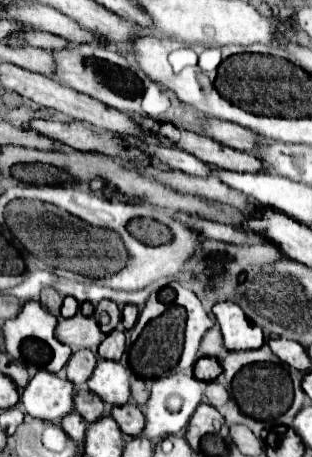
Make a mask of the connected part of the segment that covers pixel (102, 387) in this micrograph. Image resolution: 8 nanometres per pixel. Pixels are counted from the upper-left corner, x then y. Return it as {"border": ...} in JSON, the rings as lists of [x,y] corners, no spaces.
{"border":[[[100,359],[92,377],[88,379],[88,387],[102,401],[110,405],[126,405],[130,401],[131,390],[126,369],[116,361]]]}

